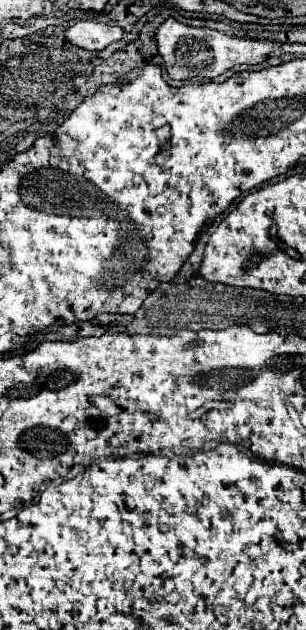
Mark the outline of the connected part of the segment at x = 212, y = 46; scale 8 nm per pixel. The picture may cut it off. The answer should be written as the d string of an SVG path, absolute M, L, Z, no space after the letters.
M167 17L157 27L155 41L157 41L159 55L165 61L169 77L177 79L177 81L193 79L193 77L213 79L213 77L217 77L217 75L225 73L227 69L241 65L241 63L249 63L249 65L263 63L267 57L273 55L273 51L279 45L275 41L255 41L255 39L229 37L229 35L215 31L215 29L209 29L209 27L189 27L189 25L179 23L173 17Z

